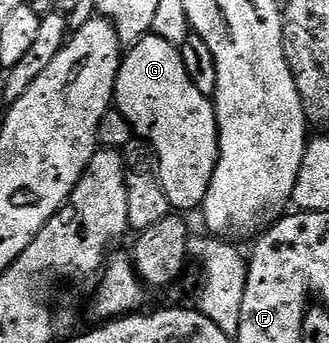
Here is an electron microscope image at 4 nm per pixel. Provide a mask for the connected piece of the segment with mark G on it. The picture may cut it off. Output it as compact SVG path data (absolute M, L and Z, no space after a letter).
M152 33L130 47L119 63L113 106L129 120L136 135L150 142L157 152L161 164L159 179L172 211L198 211L217 168L219 125L214 101L197 92L197 84L189 80L179 47Z

